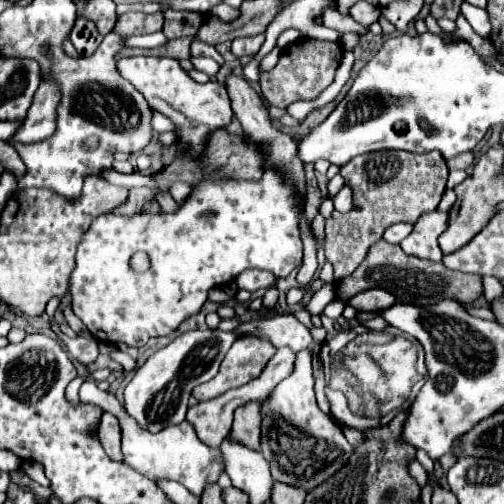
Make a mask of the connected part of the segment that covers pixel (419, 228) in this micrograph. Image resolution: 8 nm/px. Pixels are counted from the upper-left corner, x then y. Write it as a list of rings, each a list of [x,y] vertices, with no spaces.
[[[434,209],[424,215],[414,223],[412,233],[400,243],[404,253],[420,257],[420,259],[430,259],[430,261],[442,261],[442,251],[438,247],[438,237],[446,231],[448,225],[448,213]]]

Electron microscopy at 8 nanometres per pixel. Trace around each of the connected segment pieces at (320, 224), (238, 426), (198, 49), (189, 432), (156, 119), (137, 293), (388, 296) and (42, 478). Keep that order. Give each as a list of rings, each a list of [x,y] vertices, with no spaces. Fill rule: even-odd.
[[[318,213],[312,223],[312,231],[315,234],[317,241],[324,247],[324,239],[325,239],[325,218]]]
[[[250,401],[234,411],[234,423],[230,429],[230,441],[242,443],[254,451],[260,449],[260,425],[262,425],[262,401]]]
[[[194,39],[194,41],[190,43],[190,53],[192,53],[194,57],[212,57],[212,59],[218,61],[220,65],[224,63],[224,59],[222,59],[222,55],[216,51],[216,47],[206,45],[206,43],[202,43],[200,39]]]
[[[86,379],[80,387],[80,401],[84,403],[94,403],[100,405],[104,411],[112,413],[118,417],[120,421],[120,429],[122,429],[122,453],[124,453],[124,463],[128,463],[130,467],[134,467],[136,471],[140,471],[142,475],[150,477],[150,481],[158,483],[162,479],[170,479],[170,481],[178,481],[182,483],[192,495],[202,497],[204,487],[210,483],[216,483],[220,473],[224,471],[224,461],[222,461],[222,453],[220,449],[210,449],[206,443],[202,443],[194,431],[194,427],[188,421],[182,421],[178,425],[168,425],[166,429],[158,431],[158,433],[150,433],[148,429],[142,429],[134,417],[130,417],[122,403],[116,399],[116,395],[104,393],[96,387],[94,381]]]
[[[152,110],[152,113],[153,113],[153,116],[152,116],[151,124],[152,124],[153,130],[159,133],[176,130],[175,125],[166,116],[162,115],[161,113],[155,110]]]
[[[268,167],[262,175],[260,181],[238,181],[238,179],[220,179],[220,181],[198,181],[192,187],[192,193],[178,205],[178,209],[174,213],[166,213],[166,211],[160,211],[160,213],[134,213],[130,217],[126,215],[116,215],[116,213],[110,213],[110,215],[102,215],[98,219],[92,221],[92,225],[88,227],[88,231],[82,235],[82,241],[78,245],[78,251],[76,251],[76,267],[74,267],[74,273],[70,277],[70,293],[72,293],[72,309],[76,313],[76,317],[86,325],[86,329],[90,331],[90,335],[100,341],[100,343],[110,343],[110,345],[128,345],[128,347],[142,347],[148,339],[152,337],[162,337],[162,335],[172,335],[178,325],[182,321],[186,321],[188,317],[196,315],[202,305],[206,303],[208,299],[208,291],[214,289],[214,287],[224,287],[228,283],[232,283],[238,273],[246,271],[246,269],[264,269],[264,271],[270,271],[274,273],[276,277],[286,277],[292,269],[296,269],[300,263],[302,263],[302,239],[300,239],[300,217],[304,215],[304,203],[306,203],[306,197],[302,197],[298,191],[296,191],[296,185],[292,183],[292,179],[288,179],[282,171],[274,169],[274,167]],[[136,251],[146,251],[148,257],[150,257],[150,269],[146,273],[134,273],[128,265],[130,257],[136,253]]]
[[[368,289],[350,299],[350,305],[356,311],[378,311],[378,309],[388,309],[390,305],[396,303],[396,297],[384,289]]]
[[[24,461],[22,465],[24,465],[24,471],[26,471],[36,483],[40,483],[40,485],[44,485],[44,487],[50,487],[50,481],[48,481],[48,477],[42,473],[42,467],[40,467],[40,465],[36,465],[34,461]]]

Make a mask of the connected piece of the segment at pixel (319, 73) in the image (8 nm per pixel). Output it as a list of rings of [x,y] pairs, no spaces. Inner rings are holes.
[[[302,37],[294,45],[282,51],[278,65],[272,71],[262,71],[260,73],[260,85],[262,85],[262,95],[270,105],[286,109],[294,101],[310,101],[316,99],[332,81],[334,73],[342,61],[344,47],[340,41],[320,41],[320,39],[310,39]]]

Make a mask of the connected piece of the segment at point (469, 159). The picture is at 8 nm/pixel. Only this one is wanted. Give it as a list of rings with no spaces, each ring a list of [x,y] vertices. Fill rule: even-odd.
[[[462,153],[458,157],[452,157],[448,161],[448,169],[468,169],[474,163],[474,155],[472,153]]]

